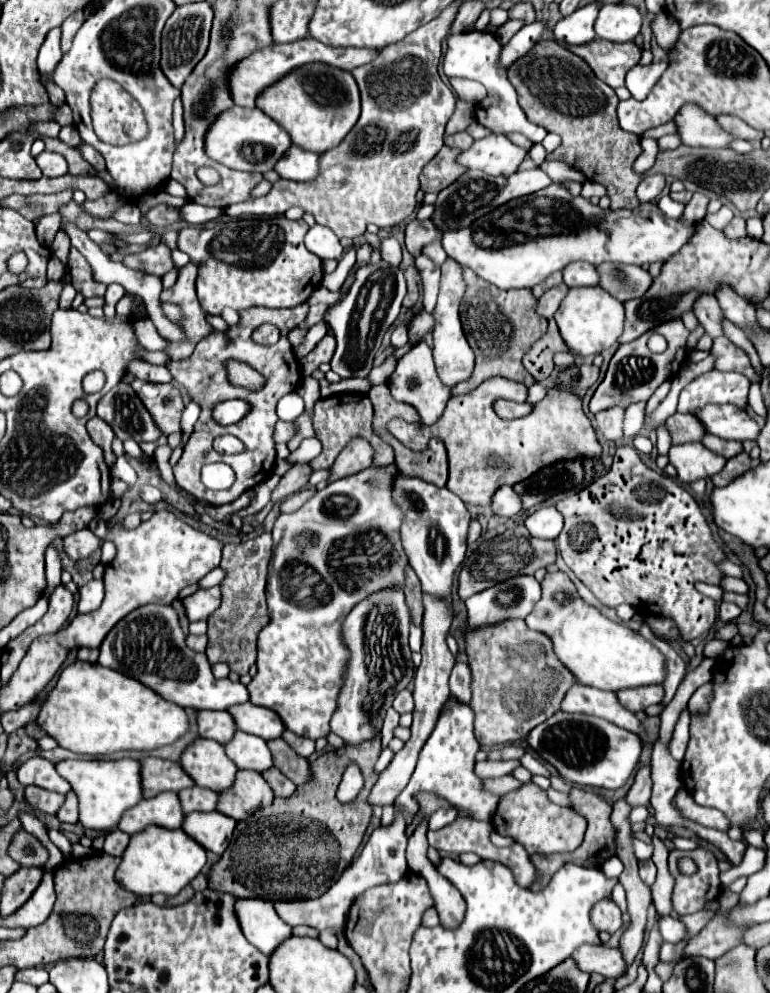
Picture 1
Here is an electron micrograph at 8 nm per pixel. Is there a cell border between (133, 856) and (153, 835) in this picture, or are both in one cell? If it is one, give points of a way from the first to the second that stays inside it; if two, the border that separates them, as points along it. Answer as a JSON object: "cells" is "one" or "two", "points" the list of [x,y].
{"cells":"one","points":[[139,843]]}

